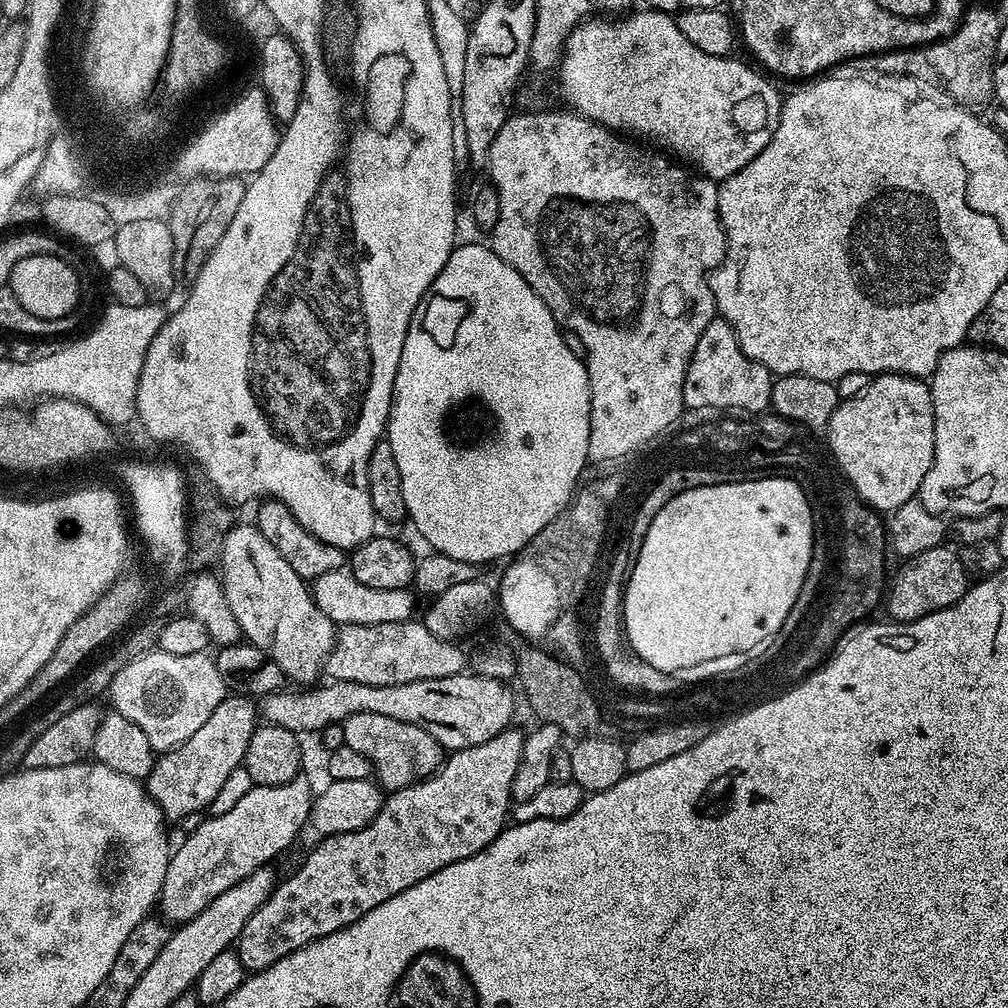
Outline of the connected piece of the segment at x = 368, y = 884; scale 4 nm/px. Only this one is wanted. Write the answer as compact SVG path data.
M509 726L494 734L494 738L478 742L478 746L455 749L427 780L388 792L378 814L366 826L350 834L323 837L320 845L301 862L300 869L285 880L283 877L270 898L266 898L266 902L250 914L246 926L242 926L234 951L245 970L249 973L266 970L286 958L286 954L353 924L362 914L374 910L374 906L382 906L382 902L422 882L422 878L430 878L430 874L490 846L496 835L504 831L510 816L512 782L522 758L524 737L523 731Z

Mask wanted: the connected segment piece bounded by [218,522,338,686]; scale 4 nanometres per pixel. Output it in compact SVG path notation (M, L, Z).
M252 522L237 523L226 534L220 551L219 568L218 579L224 585L226 602L238 622L243 639L264 653L269 660L273 660L282 670L285 681L292 683L293 680L296 683L293 685L296 686L315 685L321 679L324 662L334 646L338 628L330 618L326 618L326 614L322 614L322 610L312 599L306 581L294 574L290 562L286 562L286 558L282 558L282 554L278 554L274 546L270 546L267 538L262 538L262 534Z

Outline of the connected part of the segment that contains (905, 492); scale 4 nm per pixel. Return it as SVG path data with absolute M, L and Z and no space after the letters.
M886 372L877 375L875 378L869 379L868 389L862 394L858 394L858 398L842 400L837 404L834 414L828 422L826 435L828 435L828 438L826 437L827 451L835 457L835 463L838 466L848 468L850 482L855 482L858 491L864 492L868 506L871 509L879 510L881 513L891 514L894 509L913 499L919 493L922 478L926 478L926 474L932 465L932 459L934 458L934 406L932 405L931 387L923 379L915 376L901 376L899 372Z

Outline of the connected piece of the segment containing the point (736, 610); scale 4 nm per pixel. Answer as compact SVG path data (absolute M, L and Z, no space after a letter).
M761 475L756 478L740 478L735 484L718 484L687 488L670 502L658 510L657 516L650 522L650 530L646 530L642 541L642 555L639 566L634 568L632 588L626 592L628 602L628 625L632 632L632 640L645 652L650 660L669 658L673 663L705 659L706 652L728 652L728 644L742 644L746 636L760 636L760 628L768 626L770 616L784 607L784 602L792 598L792 592L802 590L802 582L807 576L811 564L813 529L811 508L801 485L795 480L787 480L784 476Z

